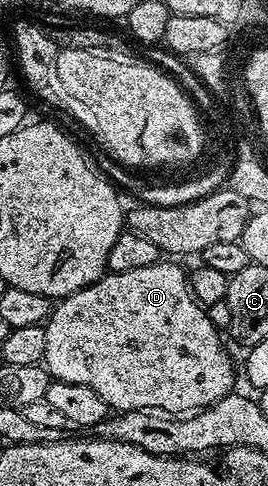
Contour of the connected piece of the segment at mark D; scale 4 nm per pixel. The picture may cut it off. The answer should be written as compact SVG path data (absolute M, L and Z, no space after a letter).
M160 260L148 268L134 268L132 272L120 272L119 274L107 272L97 282L61 299L51 309L50 316L44 323L46 335L44 336L42 362L51 379L64 384L82 384L87 388L92 388L102 397L104 404L108 404L111 411L114 412L123 410L157 410L163 414L189 416L197 411L208 409L212 404L216 404L216 400L231 394L235 389L234 362L230 359L230 354L226 351L226 346L222 343L222 338L218 335L218 330L214 327L213 320L206 315L209 314L207 307L194 299L187 271L185 269L182 271L174 262L177 261Z

